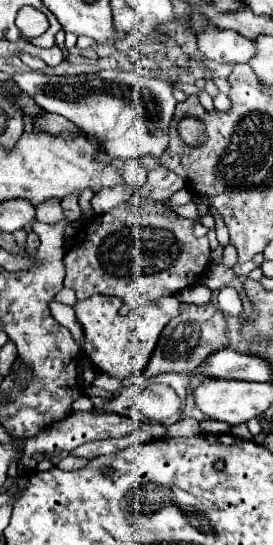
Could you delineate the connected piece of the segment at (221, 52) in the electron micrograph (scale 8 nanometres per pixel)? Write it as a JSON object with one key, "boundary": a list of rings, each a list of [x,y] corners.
{"boundary":[[[203,27],[197,33],[197,43],[205,57],[219,63],[247,63],[255,53],[255,45],[231,29]]]}

